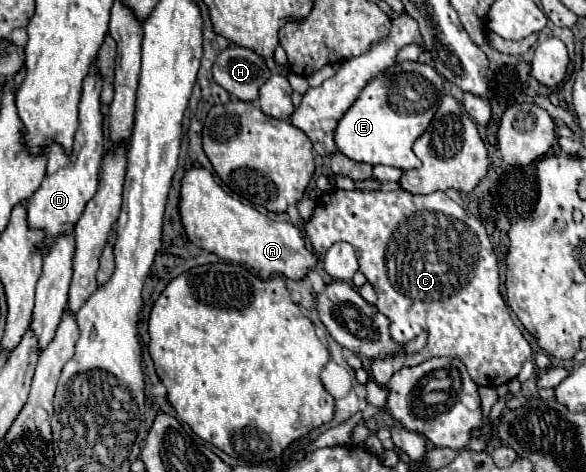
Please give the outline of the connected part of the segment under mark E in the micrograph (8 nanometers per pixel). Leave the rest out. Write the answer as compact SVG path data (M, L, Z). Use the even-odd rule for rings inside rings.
M400 62L372 78L348 108L336 126L334 140L338 152L354 162L384 164L400 170L420 168L420 160L412 152L414 140L424 134L432 116L440 106L444 92L442 76L428 64Z

